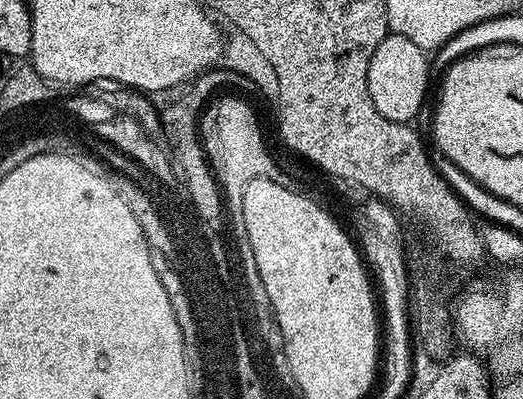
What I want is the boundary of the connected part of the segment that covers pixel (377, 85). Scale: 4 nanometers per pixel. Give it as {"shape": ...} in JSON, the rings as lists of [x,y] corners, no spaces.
{"shape":[[[392,34],[386,36],[383,42],[379,42],[375,54],[371,54],[371,62],[367,66],[367,90],[371,94],[371,102],[375,102],[375,110],[379,110],[383,118],[391,118],[391,122],[409,124],[416,121],[419,111],[426,103],[429,70],[431,71],[431,60],[426,49],[415,46],[411,38]]]}

